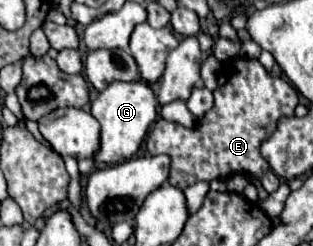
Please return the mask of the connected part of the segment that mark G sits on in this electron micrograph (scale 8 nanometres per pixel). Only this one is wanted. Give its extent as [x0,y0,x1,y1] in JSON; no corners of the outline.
[91,81,157,165]

